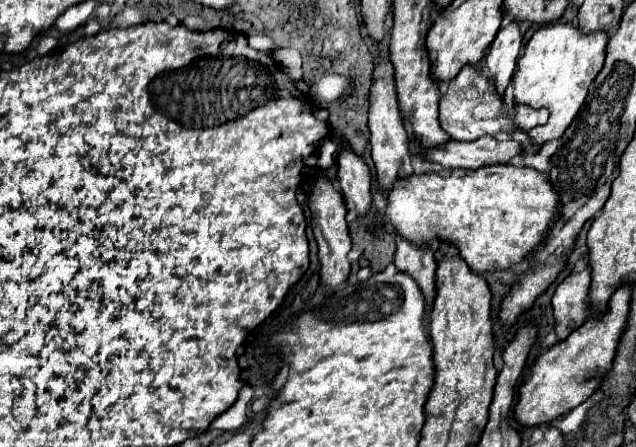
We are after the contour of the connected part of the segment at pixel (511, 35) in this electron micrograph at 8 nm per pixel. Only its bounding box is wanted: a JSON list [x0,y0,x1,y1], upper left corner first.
[486,20,522,94]

